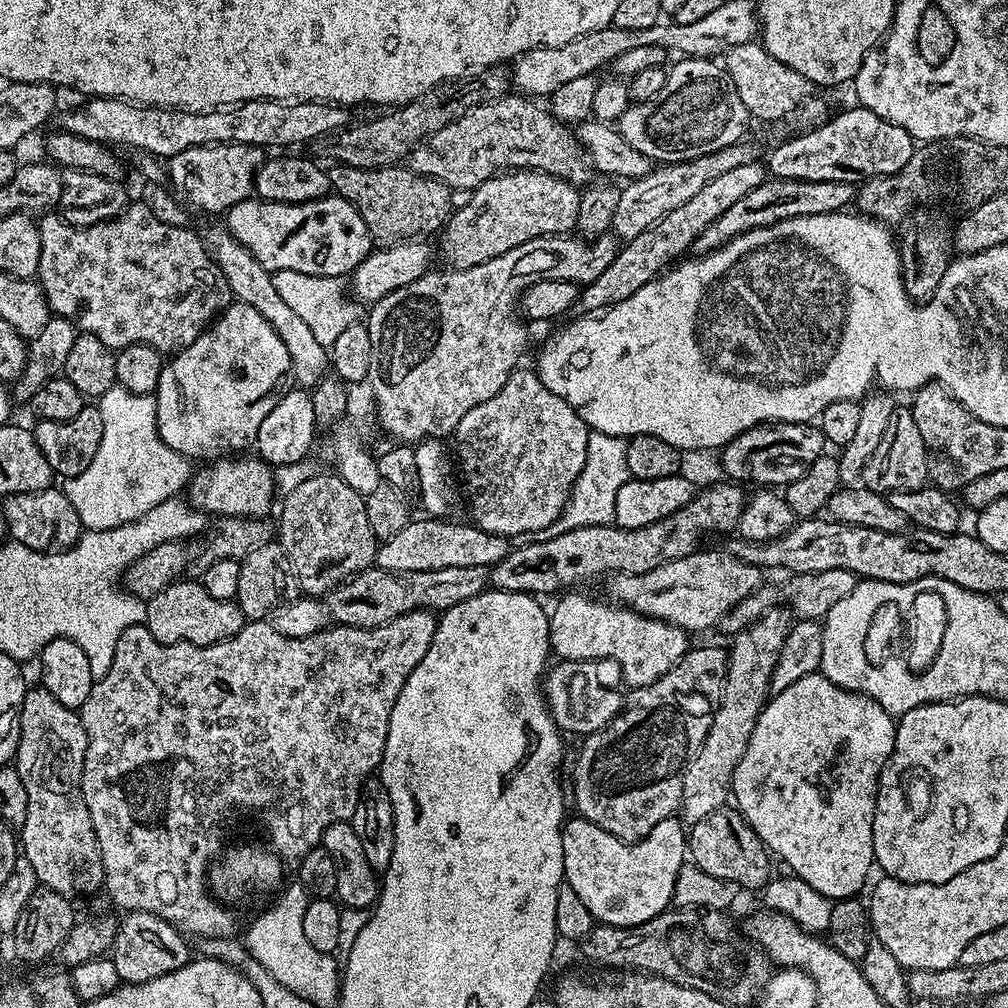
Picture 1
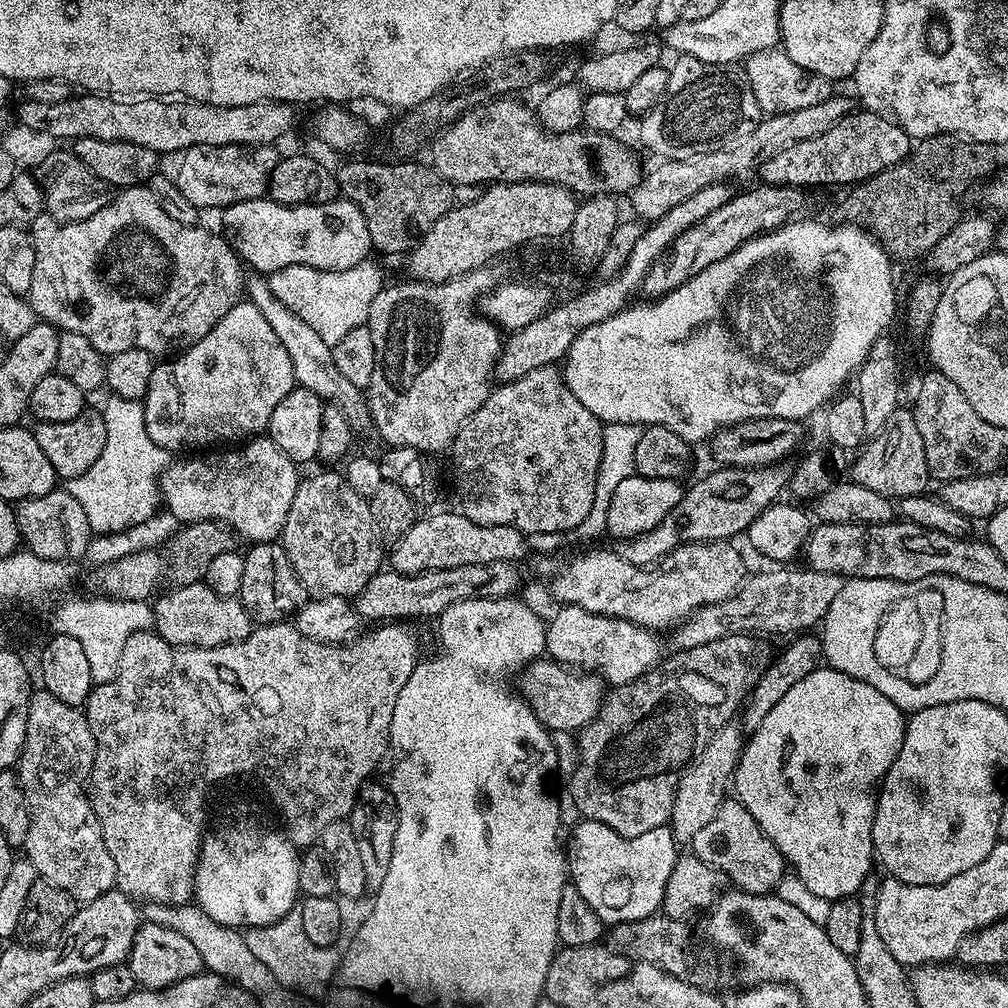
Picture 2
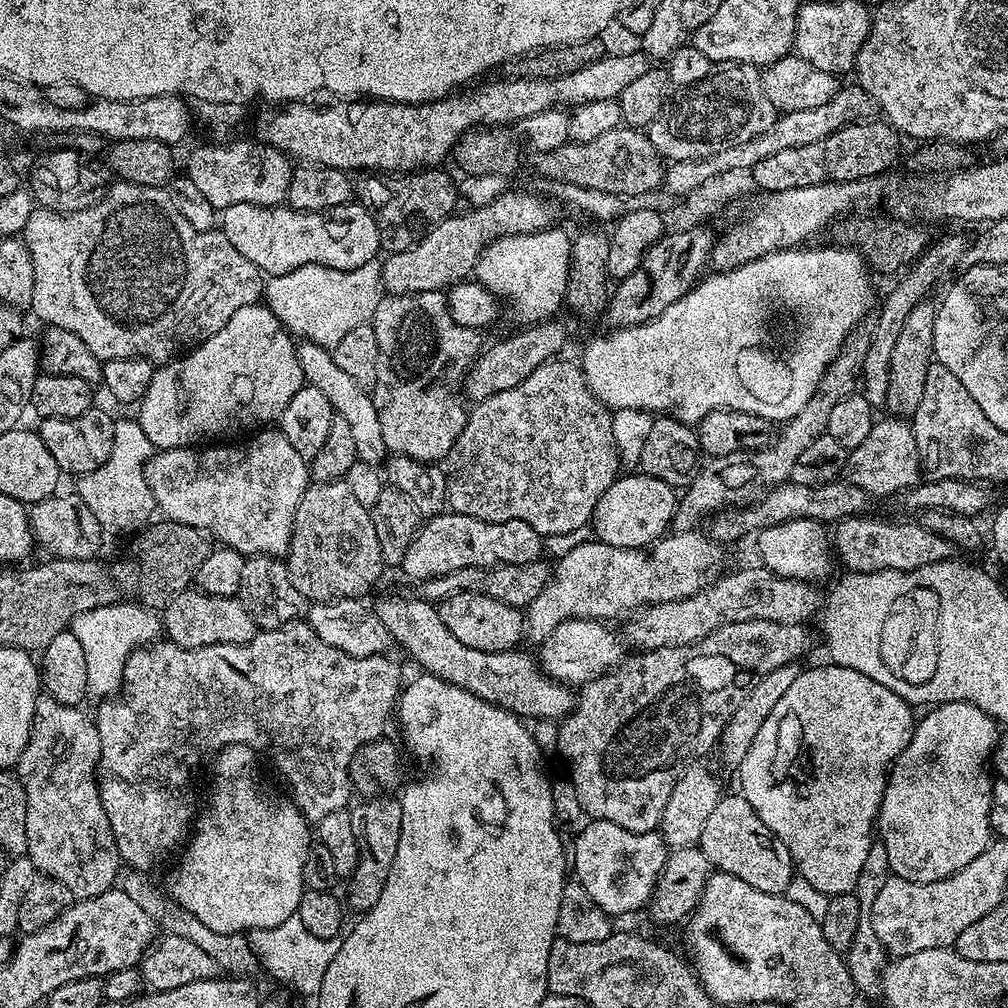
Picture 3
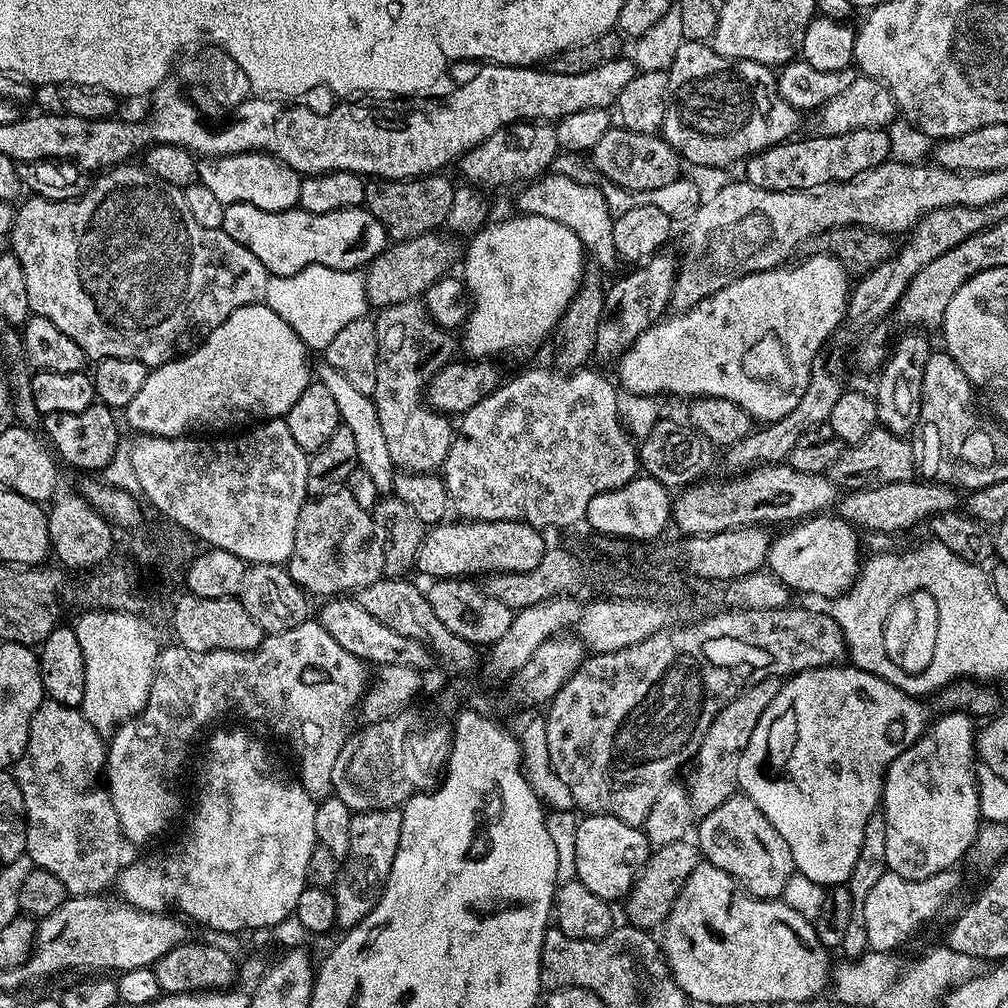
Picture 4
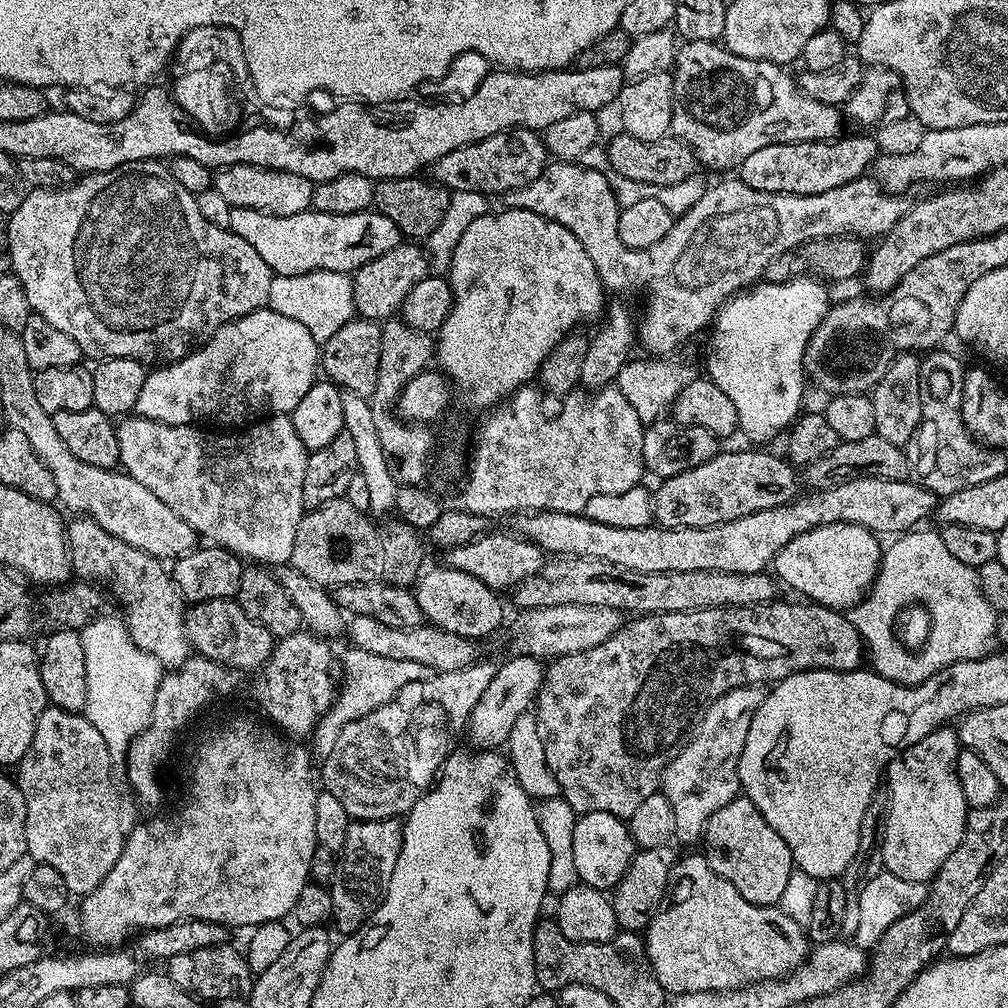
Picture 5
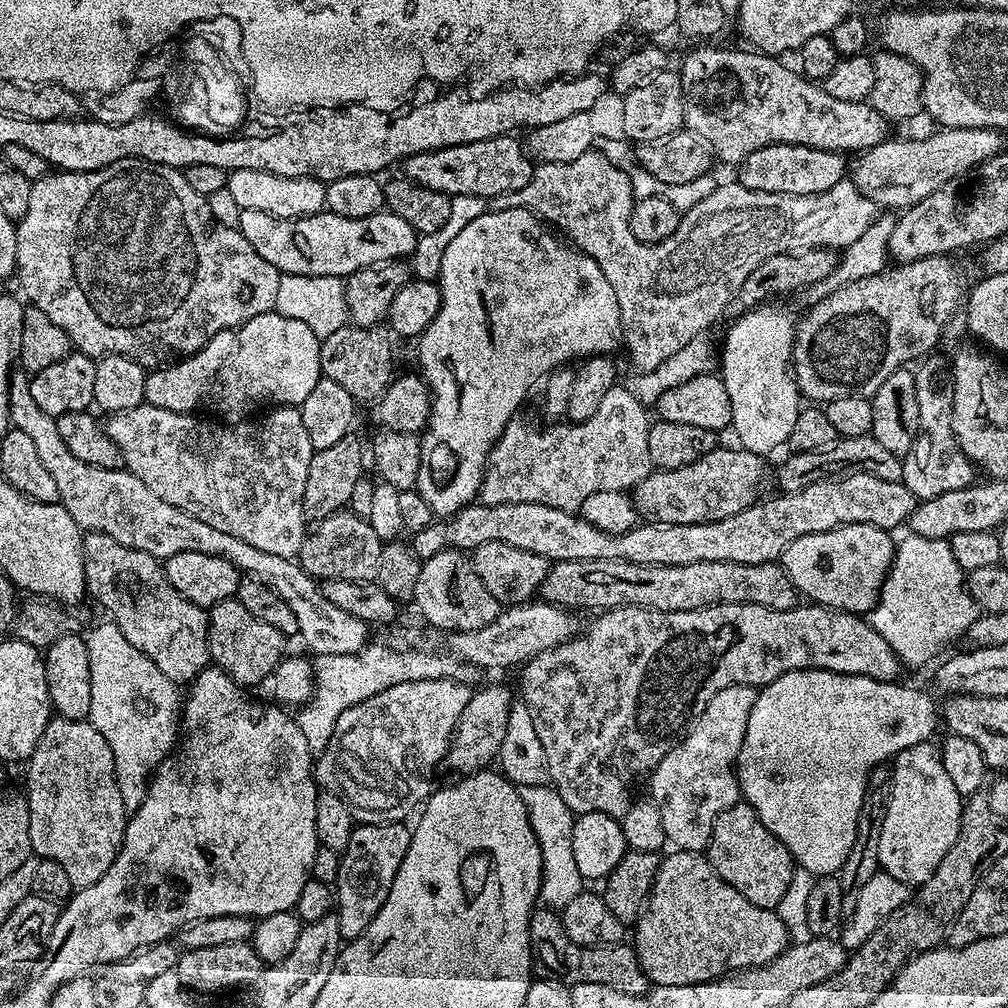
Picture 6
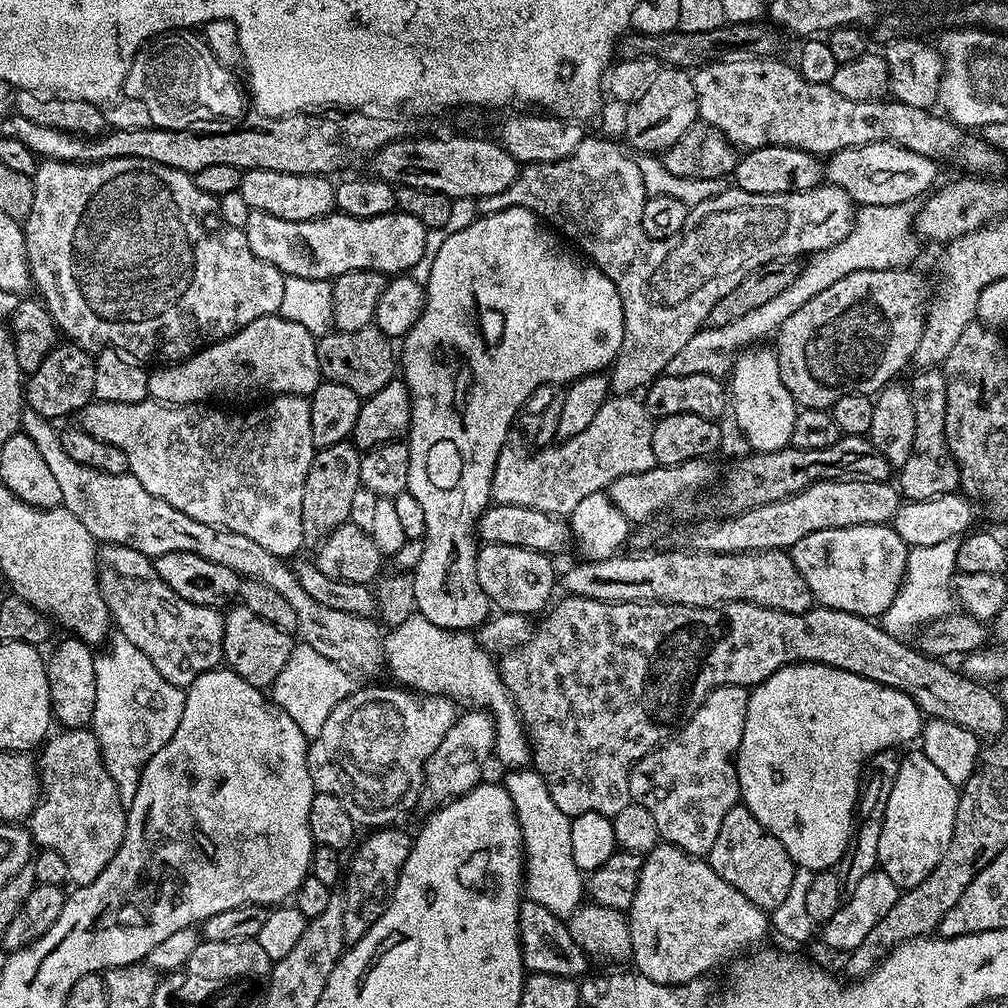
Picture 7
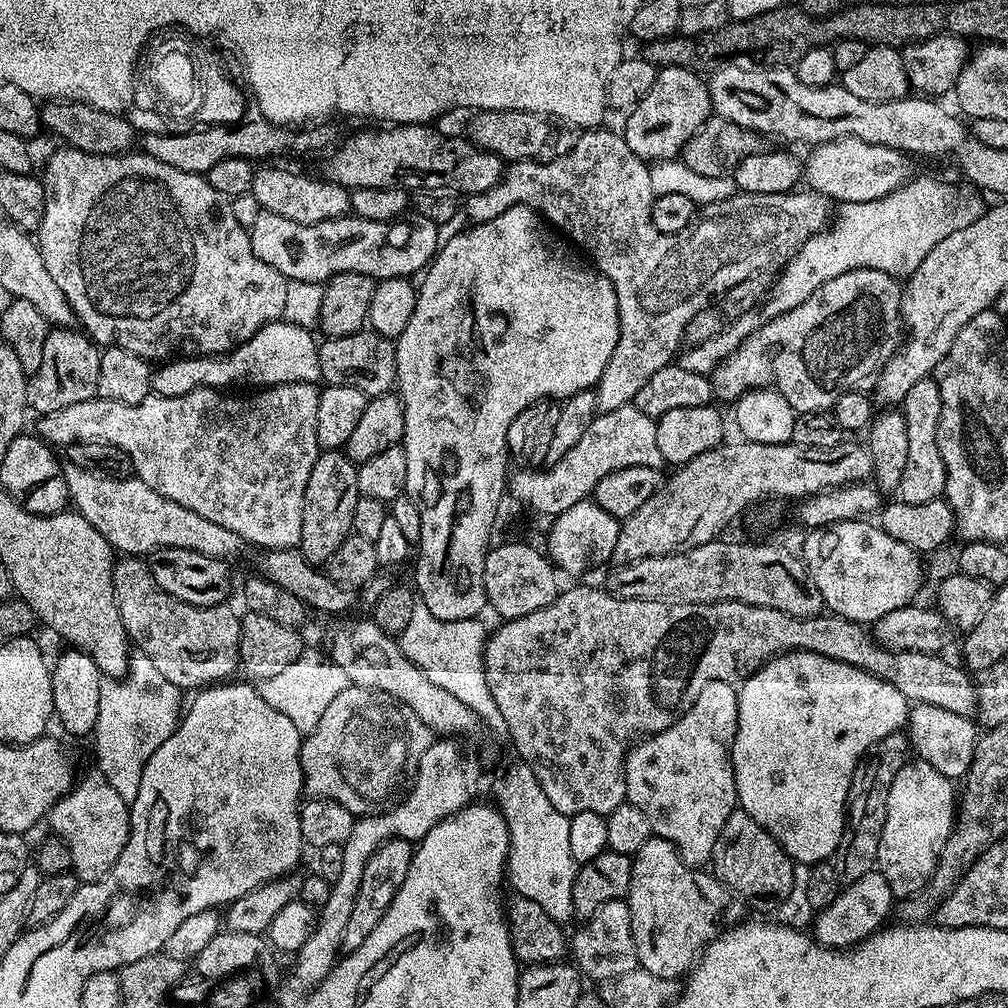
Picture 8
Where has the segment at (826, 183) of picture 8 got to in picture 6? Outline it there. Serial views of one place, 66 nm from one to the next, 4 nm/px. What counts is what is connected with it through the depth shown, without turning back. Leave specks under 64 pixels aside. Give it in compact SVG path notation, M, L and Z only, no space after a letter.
M941 127L940 132L936 132L933 136L924 136L921 140L895 140L889 138L883 140L878 146L863 149L862 154L855 157L854 163L850 168L850 179L854 186L858 186L858 190L862 190L862 194L866 194L866 198L870 198L877 206L884 210L892 210L888 208L896 208L895 210L903 210L914 206L918 202L922 202L922 198L926 198L926 194L934 194L934 190L938 190L938 186L946 186L946 182L950 182L954 178L958 178L962 174L966 174L978 164L985 164L990 158L994 158L999 152L1005 151L1006 144L999 131L994 128L946 128Z

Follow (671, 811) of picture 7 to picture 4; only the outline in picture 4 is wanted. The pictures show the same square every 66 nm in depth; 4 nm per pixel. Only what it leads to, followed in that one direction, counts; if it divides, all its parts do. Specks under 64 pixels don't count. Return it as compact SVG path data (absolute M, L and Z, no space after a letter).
M767 676L762 682L754 682L744 692L739 692L727 706L712 720L710 730L696 752L692 773L686 779L688 798L693 809L707 814L713 812L726 798L730 798L738 788L738 762L742 758L742 750L746 750L746 742L750 742L750 734L754 734L754 726L758 726L758 718L766 714L766 706L774 702L774 694L778 694L782 683L779 676Z

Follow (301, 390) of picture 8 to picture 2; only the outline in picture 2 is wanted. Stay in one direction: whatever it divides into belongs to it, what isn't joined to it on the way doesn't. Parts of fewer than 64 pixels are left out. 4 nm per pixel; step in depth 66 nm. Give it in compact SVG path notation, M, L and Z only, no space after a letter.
M252 438L240 447L189 456L192 456L189 460L169 463L160 477L163 507L177 521L220 520L232 525L241 541L252 544L275 541L283 533L286 514L290 514L290 502L294 502L301 477L296 476L297 465L272 440Z

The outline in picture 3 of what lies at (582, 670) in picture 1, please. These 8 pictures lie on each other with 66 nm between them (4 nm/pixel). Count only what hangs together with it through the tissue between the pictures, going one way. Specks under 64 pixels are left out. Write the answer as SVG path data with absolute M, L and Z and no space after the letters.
M416 594L380 596L374 603L374 610L378 614L378 622L390 630L393 641L401 644L424 667L421 669L427 675L464 688L470 694L529 721L559 722L572 711L573 689L546 676L533 653L531 656L521 650L483 652L474 646L466 646L466 642L458 642L458 638L450 634L446 622L442 622L439 607Z

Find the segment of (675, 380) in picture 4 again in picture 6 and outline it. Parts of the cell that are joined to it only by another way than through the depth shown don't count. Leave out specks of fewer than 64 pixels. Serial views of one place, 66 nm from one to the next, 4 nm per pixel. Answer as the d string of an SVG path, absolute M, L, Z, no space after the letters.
M769 302L758 308L735 317L731 321L732 329L722 340L722 351L718 356L718 372L726 386L726 394L730 394L732 407L731 427L736 428L739 447L747 452L769 454L775 448L784 448L790 438L790 430L794 430L794 422L798 422L798 414L802 407L802 397L796 386L796 378L792 367L792 344L796 340L796 324L782 309L779 303Z

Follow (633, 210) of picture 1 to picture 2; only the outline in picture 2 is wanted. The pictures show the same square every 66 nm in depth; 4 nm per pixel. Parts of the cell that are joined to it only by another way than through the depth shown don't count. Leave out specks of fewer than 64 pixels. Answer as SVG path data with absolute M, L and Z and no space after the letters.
M834 94L826 98L826 102L818 102L815 106L802 110L790 110L790 114L765 115L754 126L754 130L750 130L750 134L742 134L742 138L733 138L723 146L718 146L718 150L706 150L706 154L690 154L690 158L661 159L657 163L660 165L649 172L647 169L638 187L632 189L630 199L633 210L641 216L641 221L651 222L674 210L678 202L686 202L690 194L706 190L706 186L731 181L731 176L740 176L743 172L755 173L766 162L766 158L774 158L774 154L786 150L786 146L818 138L818 134L826 134L830 126L838 126L838 122L842 122L842 118L846 118L853 111L853 101L849 100L840 94Z

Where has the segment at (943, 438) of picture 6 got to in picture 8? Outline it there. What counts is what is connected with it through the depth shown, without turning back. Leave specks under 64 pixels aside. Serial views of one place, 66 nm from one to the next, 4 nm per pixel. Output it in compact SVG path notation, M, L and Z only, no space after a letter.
M932 376L922 378L906 393L902 405L906 418L908 456L902 473L898 499L922 506L926 502L941 499L946 486L946 466L942 462L942 450L938 450L938 418L942 414L942 394Z

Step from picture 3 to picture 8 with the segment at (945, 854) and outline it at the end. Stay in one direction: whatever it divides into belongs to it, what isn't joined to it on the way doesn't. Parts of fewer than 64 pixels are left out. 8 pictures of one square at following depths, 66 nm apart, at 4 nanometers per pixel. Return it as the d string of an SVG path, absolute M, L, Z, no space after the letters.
M919 758L909 759L908 763L894 774L894 782L890 786L890 798L886 806L886 826L882 826L882 842L878 842L878 854L875 867L886 878L893 897L903 898L915 896L928 884L934 874L942 850L952 836L952 826L958 811L958 796L954 791L953 781L947 780L934 766Z

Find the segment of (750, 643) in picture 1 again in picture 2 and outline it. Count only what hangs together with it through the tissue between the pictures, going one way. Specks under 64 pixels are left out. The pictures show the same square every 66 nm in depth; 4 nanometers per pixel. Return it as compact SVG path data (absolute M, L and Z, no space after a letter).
M729 722L723 728L716 729L712 733L712 737L697 751L692 763L680 773L670 821L672 835L676 837L677 841L691 842L694 834L698 834L698 830L702 830L702 826L706 826L706 822L710 822L710 818L714 818L714 814L718 814L718 806L724 803L726 799L724 791L727 788L729 791L730 781L736 774L736 764L740 760L740 754L743 752L746 743L745 733L737 725L736 729L734 725L735 723Z

